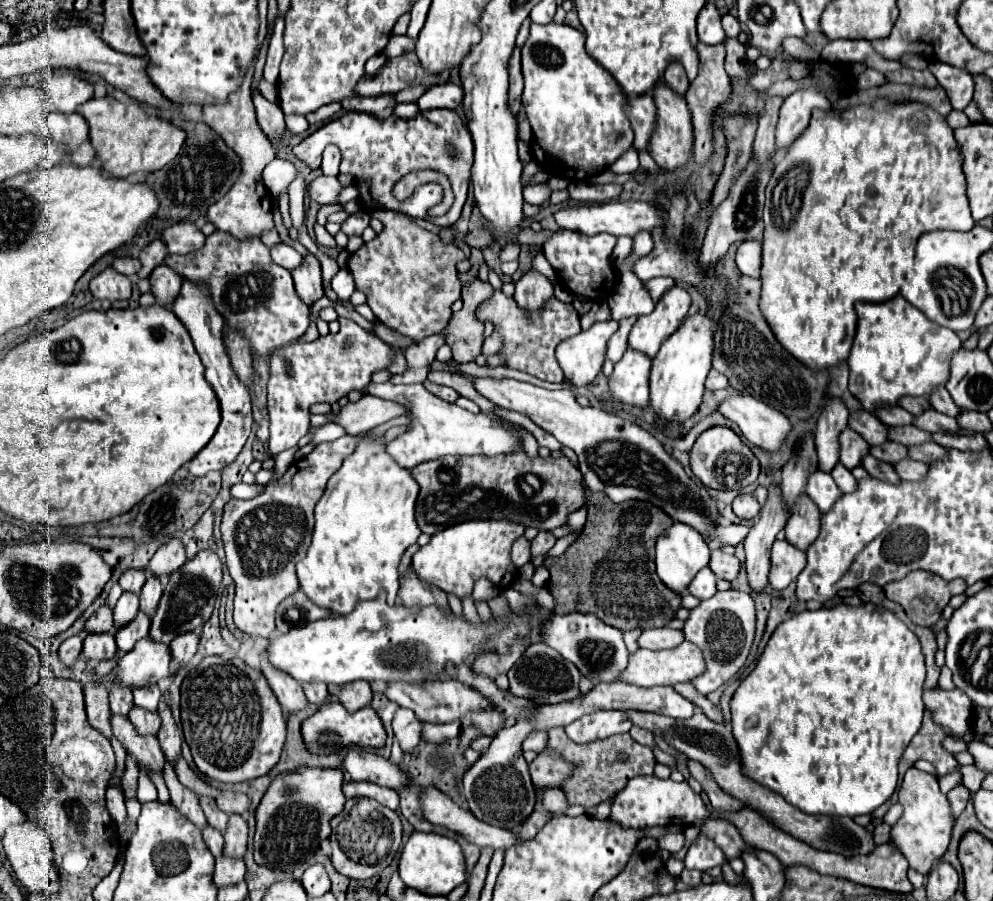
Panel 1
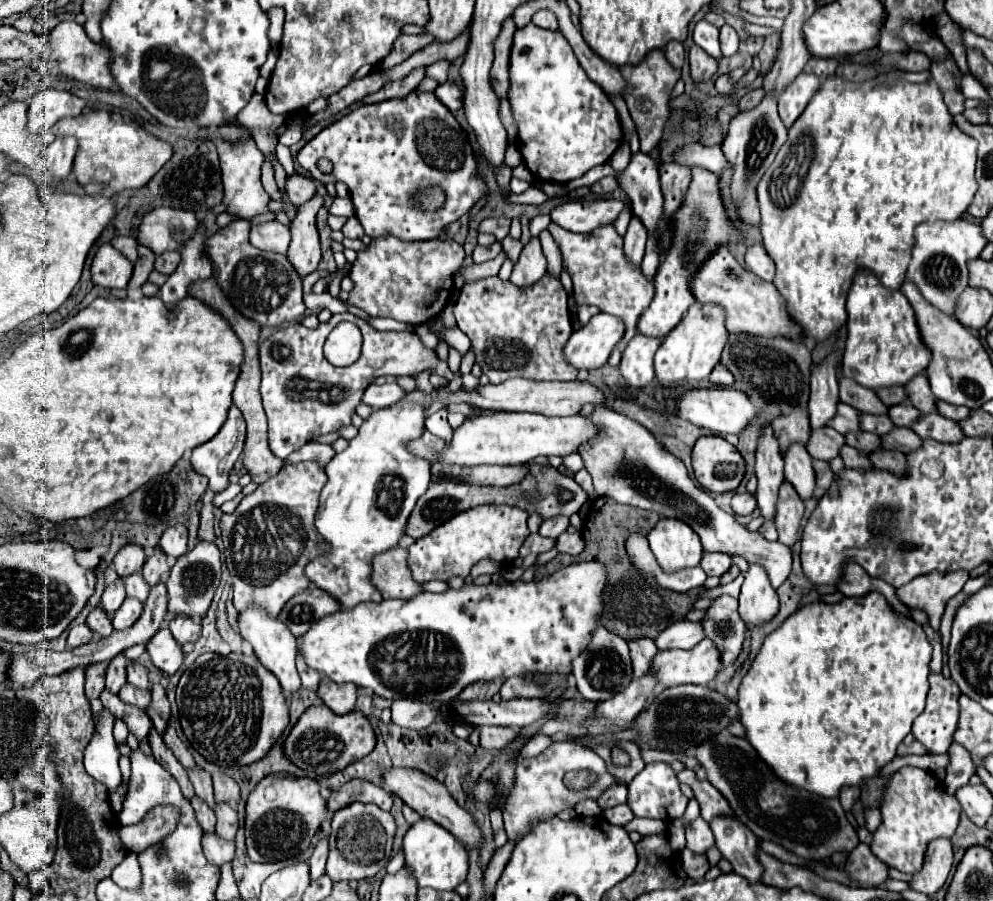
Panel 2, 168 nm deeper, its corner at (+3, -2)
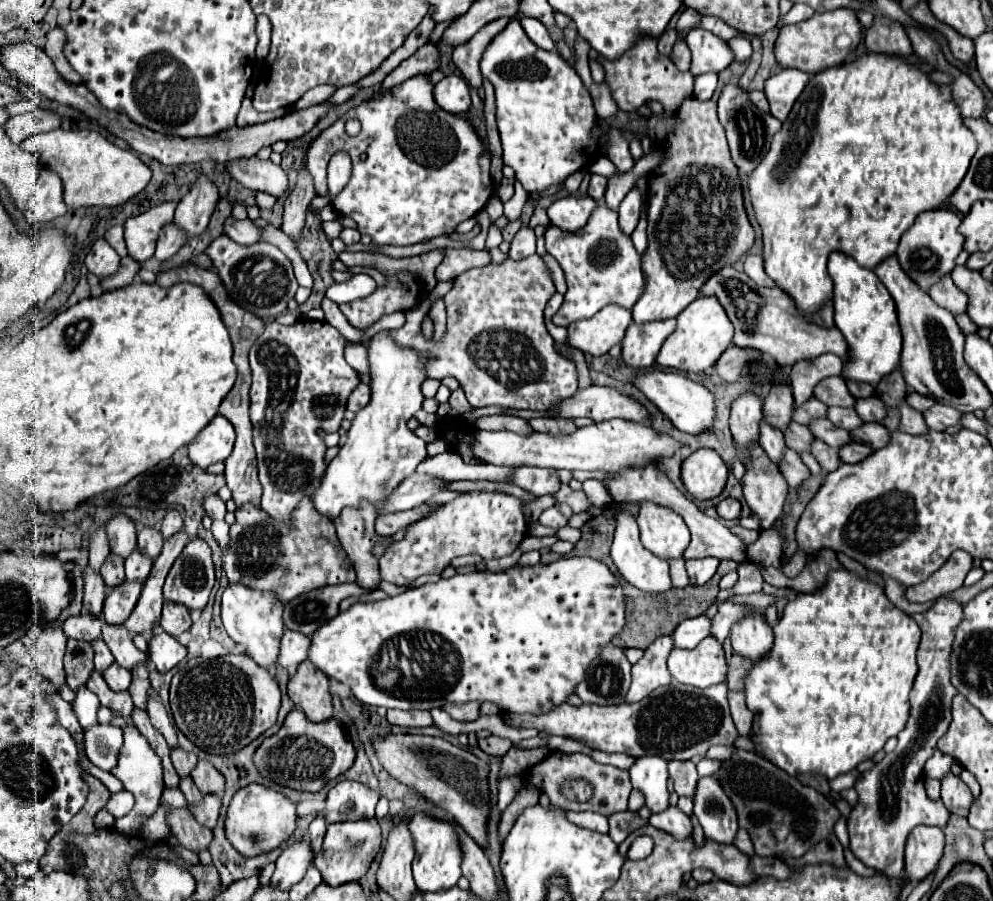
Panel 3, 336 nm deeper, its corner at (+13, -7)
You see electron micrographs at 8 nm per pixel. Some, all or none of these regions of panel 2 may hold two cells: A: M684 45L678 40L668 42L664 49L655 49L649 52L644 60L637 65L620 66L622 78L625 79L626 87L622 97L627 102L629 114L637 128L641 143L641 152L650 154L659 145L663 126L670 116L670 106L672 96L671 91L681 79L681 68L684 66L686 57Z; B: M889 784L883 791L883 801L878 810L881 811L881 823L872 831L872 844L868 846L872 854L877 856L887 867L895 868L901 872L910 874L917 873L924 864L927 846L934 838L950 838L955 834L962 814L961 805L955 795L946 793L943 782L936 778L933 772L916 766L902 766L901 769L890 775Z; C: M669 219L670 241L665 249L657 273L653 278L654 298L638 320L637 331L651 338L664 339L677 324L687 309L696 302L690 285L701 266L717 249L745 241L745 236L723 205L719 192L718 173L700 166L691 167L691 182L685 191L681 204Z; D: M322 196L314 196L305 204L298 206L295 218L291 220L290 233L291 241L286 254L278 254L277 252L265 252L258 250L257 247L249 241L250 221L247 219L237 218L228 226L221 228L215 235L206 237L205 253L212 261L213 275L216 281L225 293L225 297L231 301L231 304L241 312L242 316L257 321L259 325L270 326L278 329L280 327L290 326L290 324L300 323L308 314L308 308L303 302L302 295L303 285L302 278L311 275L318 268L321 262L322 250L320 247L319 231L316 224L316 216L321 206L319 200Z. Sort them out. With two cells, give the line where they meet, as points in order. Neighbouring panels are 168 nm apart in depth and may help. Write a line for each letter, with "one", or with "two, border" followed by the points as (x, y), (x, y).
A: two, border (664, 49), (666, 59), (674, 67), (680, 69)
B: one
C: one
D: two, border (286, 254), (286, 257), (302, 277)

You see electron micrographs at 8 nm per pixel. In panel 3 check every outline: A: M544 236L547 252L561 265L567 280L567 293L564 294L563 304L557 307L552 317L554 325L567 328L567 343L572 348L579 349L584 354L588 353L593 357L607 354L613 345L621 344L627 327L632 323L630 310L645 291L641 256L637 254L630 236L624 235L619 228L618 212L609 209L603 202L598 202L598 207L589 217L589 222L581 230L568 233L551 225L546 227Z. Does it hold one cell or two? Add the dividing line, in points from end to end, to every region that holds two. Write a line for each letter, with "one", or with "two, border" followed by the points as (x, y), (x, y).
A: two, border (629, 310), (617, 304), (606, 304), (590, 317), (574, 320), (566, 327)

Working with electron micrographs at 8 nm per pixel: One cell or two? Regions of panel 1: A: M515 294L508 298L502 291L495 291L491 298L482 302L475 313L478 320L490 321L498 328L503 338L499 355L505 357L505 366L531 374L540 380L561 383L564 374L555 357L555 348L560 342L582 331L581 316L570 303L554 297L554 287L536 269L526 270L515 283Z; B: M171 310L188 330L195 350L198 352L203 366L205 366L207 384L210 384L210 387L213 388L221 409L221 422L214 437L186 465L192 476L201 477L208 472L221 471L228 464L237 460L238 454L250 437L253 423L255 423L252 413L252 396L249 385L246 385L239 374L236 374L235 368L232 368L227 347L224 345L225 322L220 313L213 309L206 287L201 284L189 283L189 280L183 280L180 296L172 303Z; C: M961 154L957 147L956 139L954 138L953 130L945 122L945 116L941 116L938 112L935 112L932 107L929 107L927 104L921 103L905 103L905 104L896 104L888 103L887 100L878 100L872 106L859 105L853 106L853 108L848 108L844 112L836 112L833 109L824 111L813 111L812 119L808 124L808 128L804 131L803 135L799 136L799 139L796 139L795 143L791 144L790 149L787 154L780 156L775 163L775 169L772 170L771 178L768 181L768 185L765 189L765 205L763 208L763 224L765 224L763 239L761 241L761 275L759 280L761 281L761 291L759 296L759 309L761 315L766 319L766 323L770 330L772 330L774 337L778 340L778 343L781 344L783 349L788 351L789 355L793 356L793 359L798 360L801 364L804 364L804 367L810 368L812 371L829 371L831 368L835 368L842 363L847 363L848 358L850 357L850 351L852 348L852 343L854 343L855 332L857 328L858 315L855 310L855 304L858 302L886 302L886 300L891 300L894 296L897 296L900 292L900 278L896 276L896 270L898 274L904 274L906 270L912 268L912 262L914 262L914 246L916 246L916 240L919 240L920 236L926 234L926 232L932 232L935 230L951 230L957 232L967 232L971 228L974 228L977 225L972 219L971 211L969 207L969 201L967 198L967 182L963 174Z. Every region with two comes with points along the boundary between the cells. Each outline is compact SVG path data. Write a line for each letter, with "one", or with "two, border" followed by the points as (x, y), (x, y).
A: two, border (513, 297), (515, 303), (524, 312), (539, 310), (554, 297)
B: one
C: one

